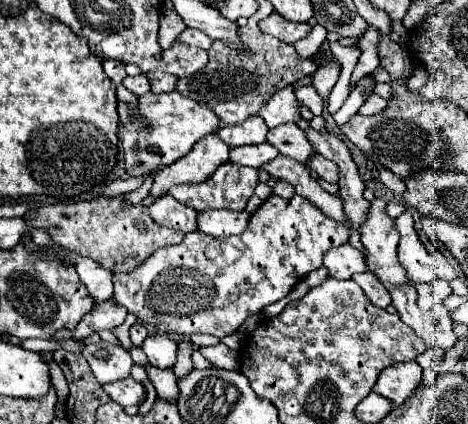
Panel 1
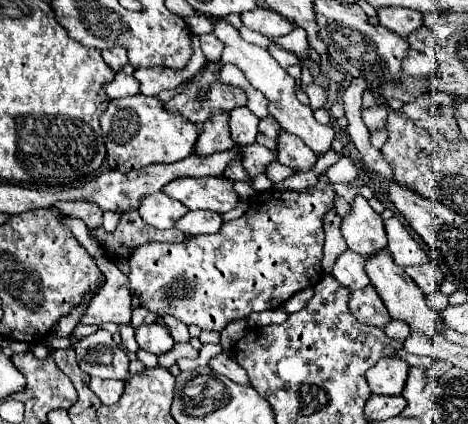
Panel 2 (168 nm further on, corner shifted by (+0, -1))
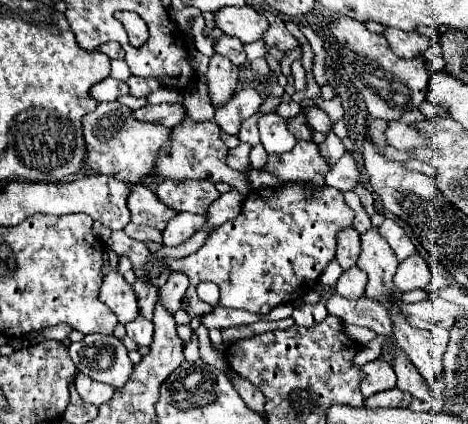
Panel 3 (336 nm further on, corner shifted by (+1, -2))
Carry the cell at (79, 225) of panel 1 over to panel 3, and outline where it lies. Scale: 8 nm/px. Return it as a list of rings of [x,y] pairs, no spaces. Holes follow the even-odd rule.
[[[134,223],[126,225],[126,235],[136,239],[136,241],[152,241],[152,243],[162,243],[162,233],[150,227],[140,227]]]

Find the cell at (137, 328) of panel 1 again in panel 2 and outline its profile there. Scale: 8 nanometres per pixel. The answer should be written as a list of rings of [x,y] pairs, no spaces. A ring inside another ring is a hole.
[[[135,308],[133,310],[133,320],[131,320],[133,328],[139,328],[143,324],[155,324],[155,322],[157,322],[157,314],[153,314],[145,308]]]

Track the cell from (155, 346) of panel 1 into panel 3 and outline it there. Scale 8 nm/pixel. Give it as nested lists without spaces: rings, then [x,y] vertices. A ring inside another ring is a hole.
[[[136,317],[134,321],[126,323],[126,335],[130,339],[134,339],[138,345],[146,345],[150,347],[152,343],[152,335],[154,335],[154,325],[150,319],[144,317]]]

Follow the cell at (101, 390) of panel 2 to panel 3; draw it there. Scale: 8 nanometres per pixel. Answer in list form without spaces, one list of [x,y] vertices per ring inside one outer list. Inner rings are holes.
[[[78,373],[76,379],[74,379],[74,387],[78,391],[78,395],[86,401],[86,403],[92,403],[92,405],[102,405],[106,401],[112,399],[114,395],[114,389],[110,385],[104,385],[104,383],[96,383],[94,379]]]

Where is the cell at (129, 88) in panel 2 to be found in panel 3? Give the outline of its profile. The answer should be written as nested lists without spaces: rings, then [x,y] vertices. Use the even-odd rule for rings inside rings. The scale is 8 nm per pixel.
[[[104,79],[100,83],[96,83],[92,89],[90,89],[90,97],[94,97],[94,101],[102,103],[102,101],[114,101],[122,95],[128,93],[128,85],[124,81],[118,81],[118,79]]]

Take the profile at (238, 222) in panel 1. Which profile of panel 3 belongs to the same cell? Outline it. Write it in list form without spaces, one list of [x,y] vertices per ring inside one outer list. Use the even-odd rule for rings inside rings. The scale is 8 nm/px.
[[[188,212],[178,213],[162,233],[164,235],[164,245],[166,247],[176,247],[176,245],[188,241],[204,223],[206,223],[204,215],[192,215]]]

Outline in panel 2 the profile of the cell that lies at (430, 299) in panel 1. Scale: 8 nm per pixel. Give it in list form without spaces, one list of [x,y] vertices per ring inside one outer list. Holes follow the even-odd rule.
[[[427,262],[427,264],[419,264],[419,266],[409,266],[405,268],[405,272],[417,282],[417,286],[423,290],[425,296],[437,292],[445,280],[443,272],[433,264],[433,262]]]

